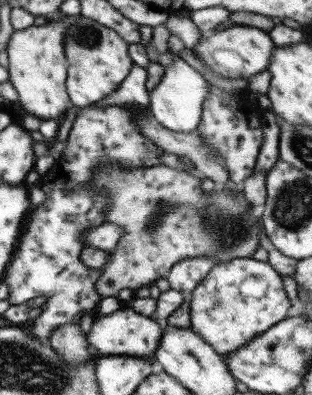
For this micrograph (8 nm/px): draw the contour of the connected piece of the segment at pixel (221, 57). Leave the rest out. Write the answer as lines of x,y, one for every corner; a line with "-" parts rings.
233,24
221,31
214,31
212,35
200,37
194,45
193,53
198,56
210,70
224,78
250,78
264,72
270,64
272,50
275,46
273,40
260,28

